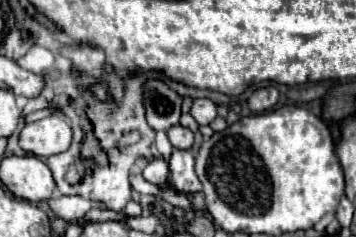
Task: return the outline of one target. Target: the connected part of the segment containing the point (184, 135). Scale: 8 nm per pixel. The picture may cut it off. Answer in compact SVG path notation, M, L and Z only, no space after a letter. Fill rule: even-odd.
M176 124L176 126L172 126L168 130L168 138L170 138L170 142L172 142L174 148L182 148L182 150L188 150L194 144L192 130L190 128L184 128L180 124Z

